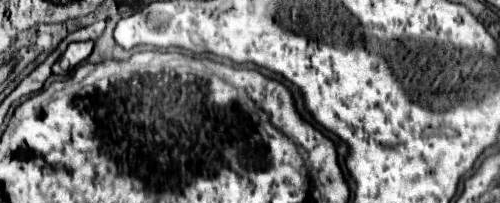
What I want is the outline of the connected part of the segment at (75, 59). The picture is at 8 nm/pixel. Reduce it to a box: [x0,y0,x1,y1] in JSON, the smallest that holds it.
[52,41,94,75]

